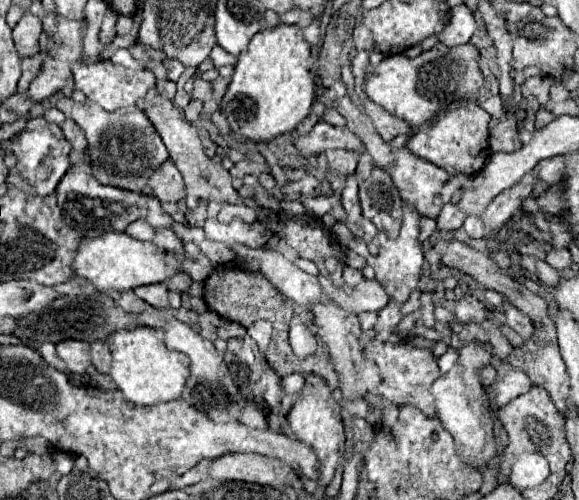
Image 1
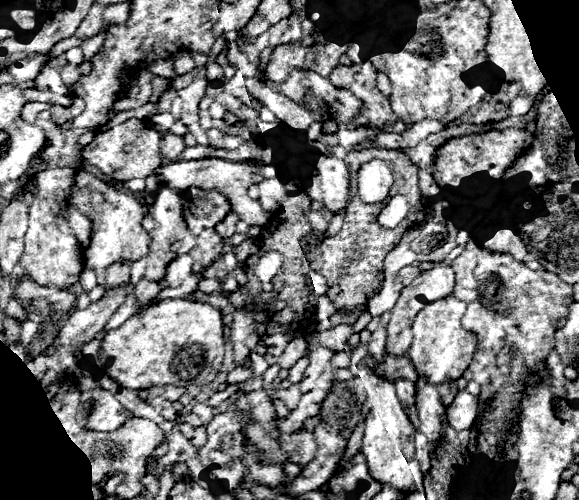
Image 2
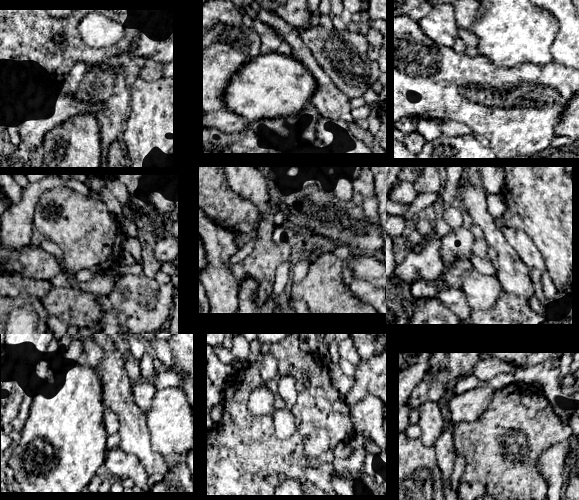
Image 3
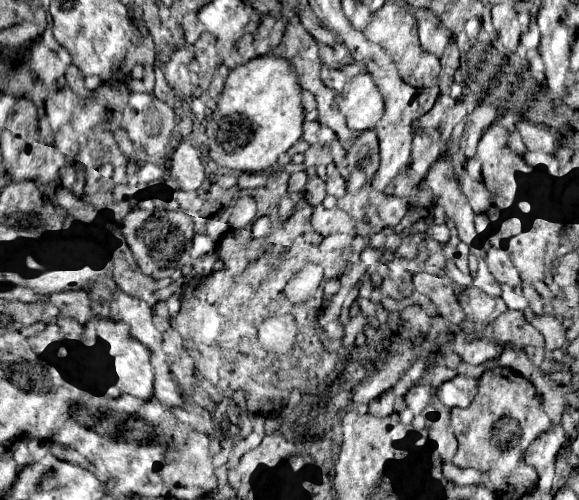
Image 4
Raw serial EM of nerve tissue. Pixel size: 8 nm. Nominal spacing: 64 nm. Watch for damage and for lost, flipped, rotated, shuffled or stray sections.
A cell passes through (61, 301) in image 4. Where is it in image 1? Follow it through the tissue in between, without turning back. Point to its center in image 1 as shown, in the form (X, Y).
(128, 300)

